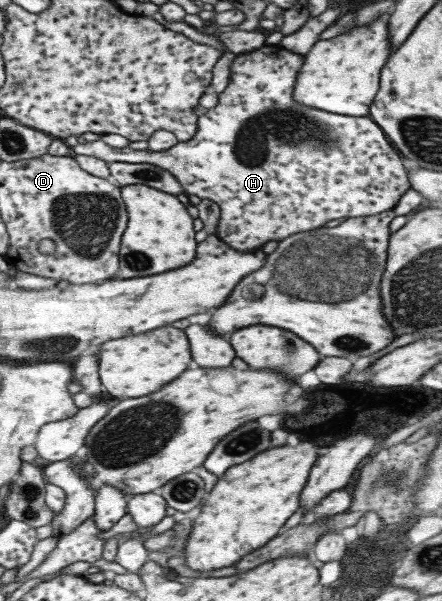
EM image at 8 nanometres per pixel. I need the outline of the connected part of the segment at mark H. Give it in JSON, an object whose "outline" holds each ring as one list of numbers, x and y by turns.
{"outline":[[265,44,254,51,238,54,229,67,229,80,227,86,221,93,217,94,217,102,204,113,197,117,197,128,194,135,189,141,177,141,176,145,165,149,164,151,132,150,128,146,124,148,110,147,101,140,76,144,70,147,74,155,87,155,107,164,110,162,126,162,126,163,147,163,157,165,165,169,178,181,183,193,188,195,196,195,200,199,209,199,218,205,219,218,215,227,216,237,221,239,230,248,239,252,250,252,261,248,267,241,280,241,293,233,310,232,313,229,322,227,327,221,332,219,340,219,340,217,368,217,388,210,391,210,399,197,411,187,408,181,406,170,402,167,401,156,393,145,387,140,384,132,376,125,369,116,352,117,343,116,318,109,310,109,306,105,300,105,293,100,292,92,294,87,294,79,296,73,302,65,302,55,296,55,280,45]]}

